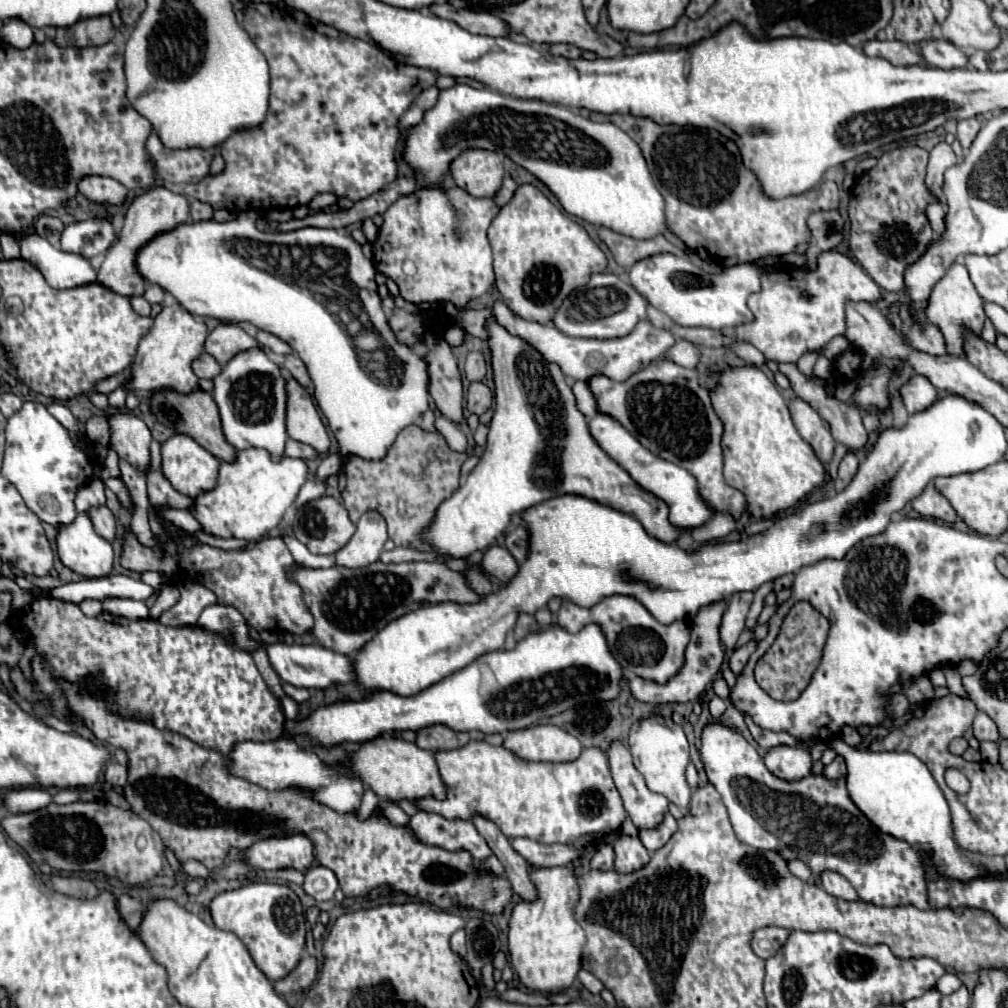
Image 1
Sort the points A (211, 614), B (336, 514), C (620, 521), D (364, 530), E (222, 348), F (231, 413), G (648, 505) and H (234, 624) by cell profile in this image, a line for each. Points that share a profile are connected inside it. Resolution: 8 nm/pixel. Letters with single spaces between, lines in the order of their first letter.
A H
B
C
D
E
F
G

